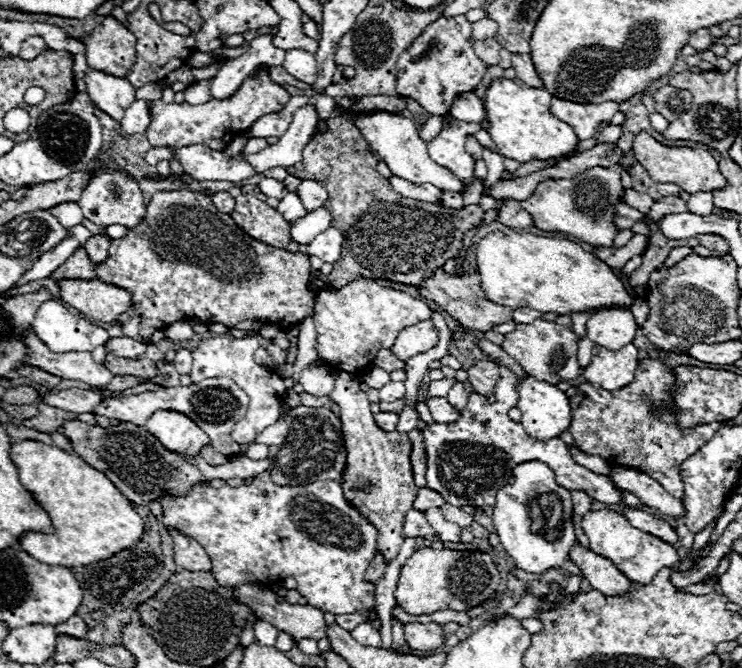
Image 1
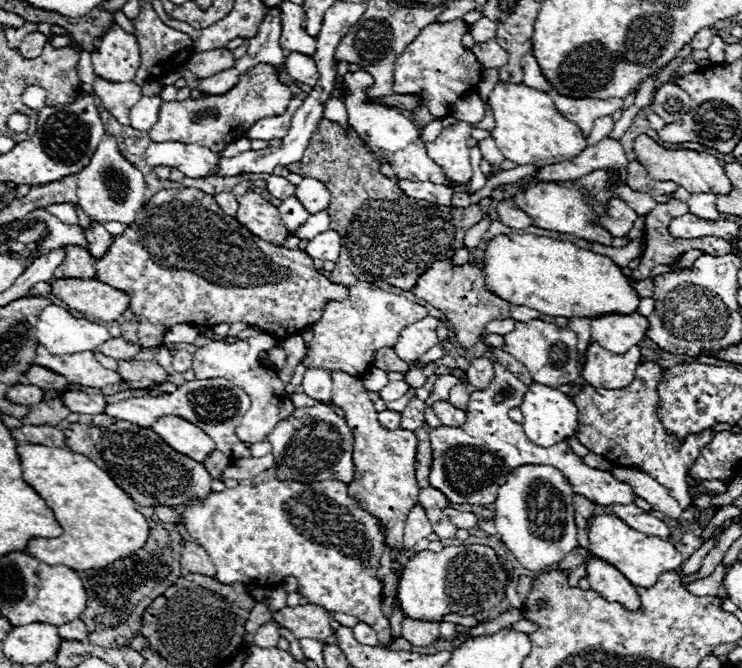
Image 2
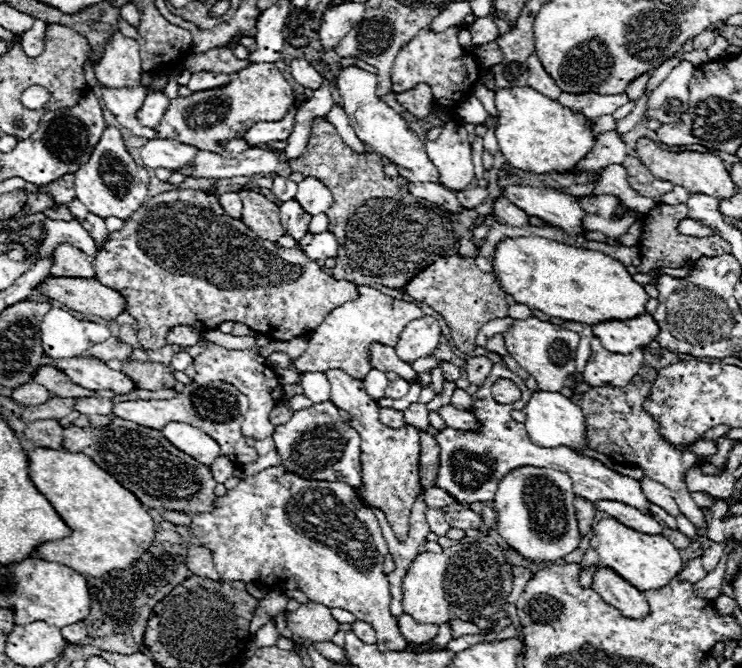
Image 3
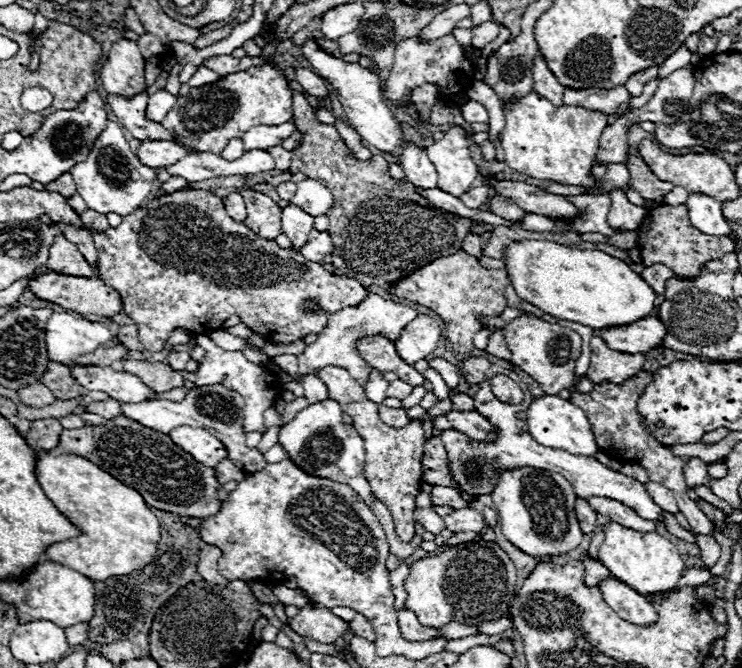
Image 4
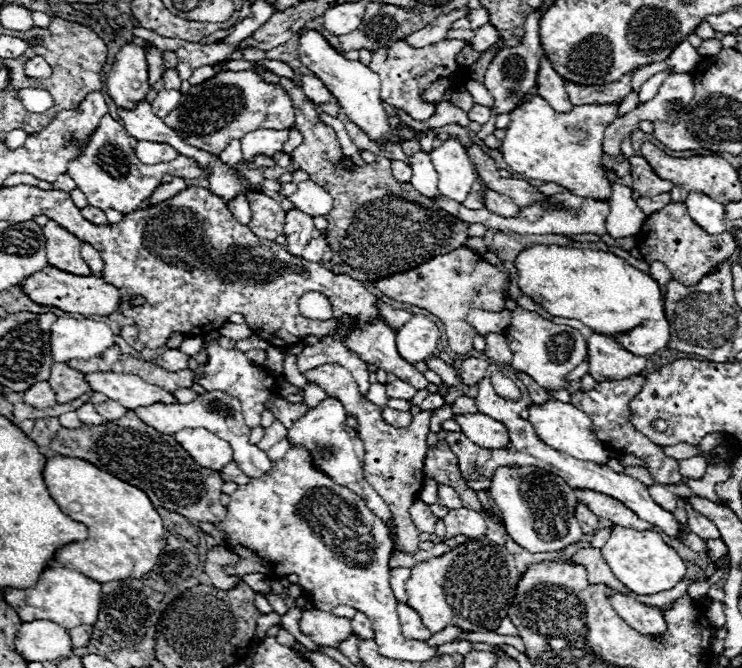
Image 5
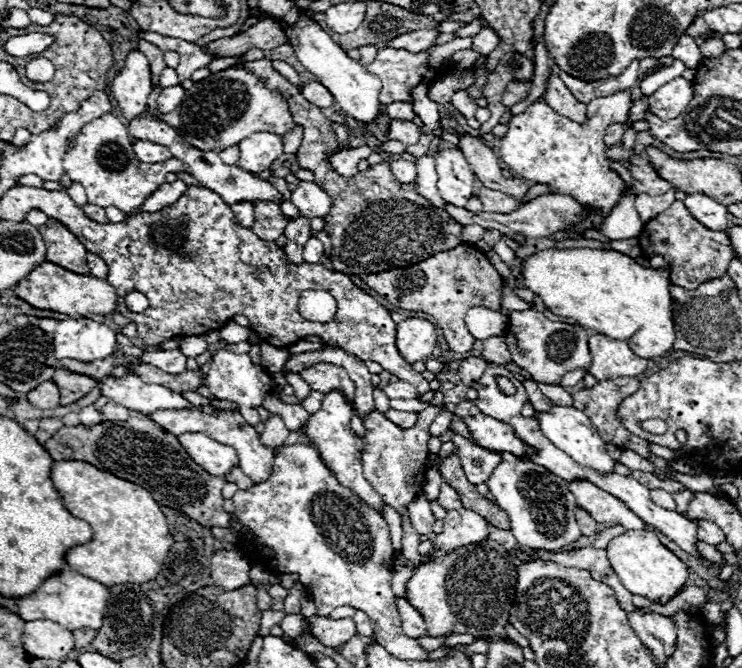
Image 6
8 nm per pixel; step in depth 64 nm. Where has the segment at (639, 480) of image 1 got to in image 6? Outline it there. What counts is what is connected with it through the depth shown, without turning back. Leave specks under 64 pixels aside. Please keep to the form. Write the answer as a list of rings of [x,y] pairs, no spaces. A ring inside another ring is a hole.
[[[658,488],[658,490],[650,490],[650,496],[652,496],[652,502],[654,502],[656,506],[666,508],[666,510],[676,510],[676,502],[674,502],[674,498],[672,498],[670,492]]]

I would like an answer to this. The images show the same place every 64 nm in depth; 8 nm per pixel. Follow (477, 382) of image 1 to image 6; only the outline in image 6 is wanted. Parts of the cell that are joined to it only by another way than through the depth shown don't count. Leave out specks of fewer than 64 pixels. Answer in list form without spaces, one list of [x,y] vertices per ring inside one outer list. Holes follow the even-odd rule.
[[[470,356],[466,360],[462,360],[460,368],[458,368],[458,376],[460,376],[460,382],[464,386],[474,386],[474,382],[484,374],[488,362],[478,358],[478,356]]]

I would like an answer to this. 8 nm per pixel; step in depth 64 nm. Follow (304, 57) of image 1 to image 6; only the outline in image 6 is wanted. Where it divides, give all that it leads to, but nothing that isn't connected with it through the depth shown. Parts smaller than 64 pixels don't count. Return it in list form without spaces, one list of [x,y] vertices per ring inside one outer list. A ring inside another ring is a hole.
[[[310,82],[302,88],[302,94],[306,96],[306,100],[310,100],[312,104],[318,104],[318,108],[330,108],[334,104],[332,94],[328,92],[326,86],[322,86],[320,82]]]

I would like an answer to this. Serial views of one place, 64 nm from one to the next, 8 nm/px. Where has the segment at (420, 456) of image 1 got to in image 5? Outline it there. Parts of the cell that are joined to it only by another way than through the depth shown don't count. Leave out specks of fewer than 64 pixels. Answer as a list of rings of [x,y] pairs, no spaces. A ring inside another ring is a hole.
[[[438,442],[436,448],[428,448],[424,472],[426,472],[426,476],[432,476],[438,484],[452,486],[462,496],[462,502],[466,508],[474,508],[476,512],[484,512],[476,492],[472,488],[468,488],[466,480],[462,478],[462,474],[458,470],[456,456],[450,452],[450,448],[444,442]]]

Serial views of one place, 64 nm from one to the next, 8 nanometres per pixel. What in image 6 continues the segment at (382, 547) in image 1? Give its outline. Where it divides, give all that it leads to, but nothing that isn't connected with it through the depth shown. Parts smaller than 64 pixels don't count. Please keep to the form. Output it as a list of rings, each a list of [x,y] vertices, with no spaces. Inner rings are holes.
[[[314,364],[300,372],[302,380],[308,382],[312,390],[318,392],[330,392],[330,390],[342,390],[348,398],[354,398],[354,382],[350,380],[348,372],[334,364]],[[428,406],[418,414],[418,424],[410,430],[396,426],[390,422],[384,414],[372,412],[370,416],[364,418],[366,434],[362,436],[364,440],[364,452],[362,452],[362,464],[364,464],[364,476],[372,484],[372,488],[382,496],[386,504],[396,508],[402,516],[402,528],[404,528],[404,538],[402,538],[402,556],[406,558],[406,564],[414,570],[422,564],[422,556],[418,554],[418,544],[420,536],[418,532],[410,526],[408,516],[406,516],[406,506],[414,500],[414,496],[422,490],[424,476],[428,470],[428,440],[430,440],[430,424],[442,412],[442,406]]]

